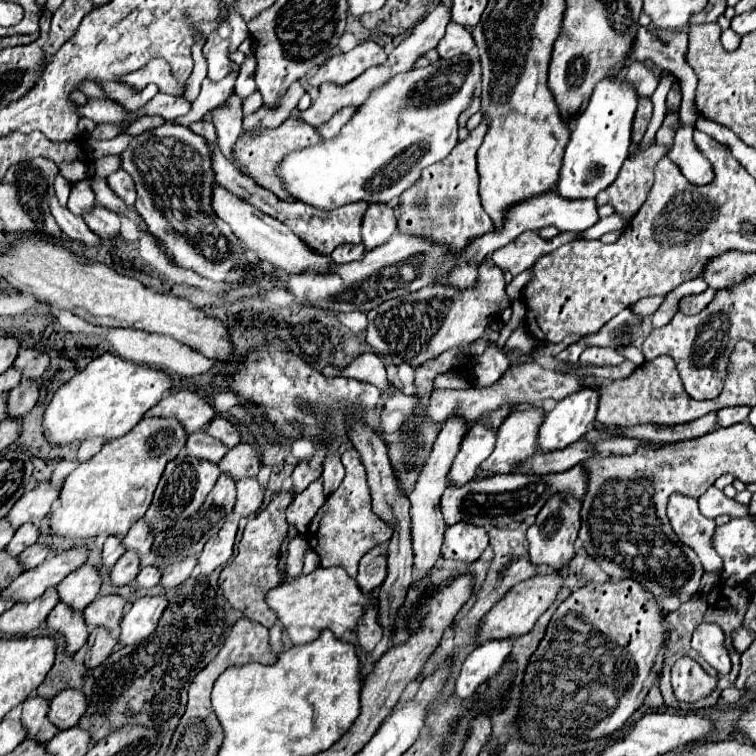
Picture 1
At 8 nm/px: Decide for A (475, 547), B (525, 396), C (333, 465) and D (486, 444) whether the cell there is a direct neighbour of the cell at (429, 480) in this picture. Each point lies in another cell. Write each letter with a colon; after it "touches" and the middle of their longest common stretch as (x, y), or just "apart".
A: touches (443, 540)
B: touches (462, 417)
C: apart
D: touches (455, 457)

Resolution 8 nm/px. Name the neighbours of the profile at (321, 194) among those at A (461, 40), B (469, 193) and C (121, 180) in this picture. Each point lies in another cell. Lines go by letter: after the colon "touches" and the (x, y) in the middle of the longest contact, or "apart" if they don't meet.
A: touches (454, 56)
B: touches (422, 170)
C: apart

